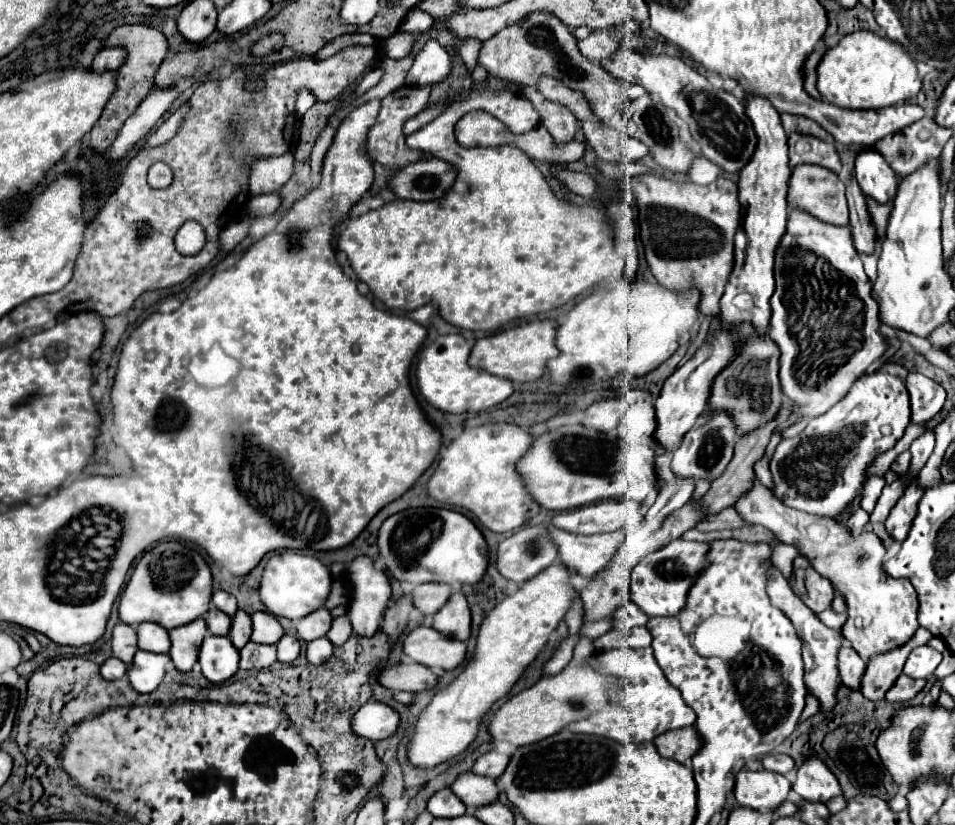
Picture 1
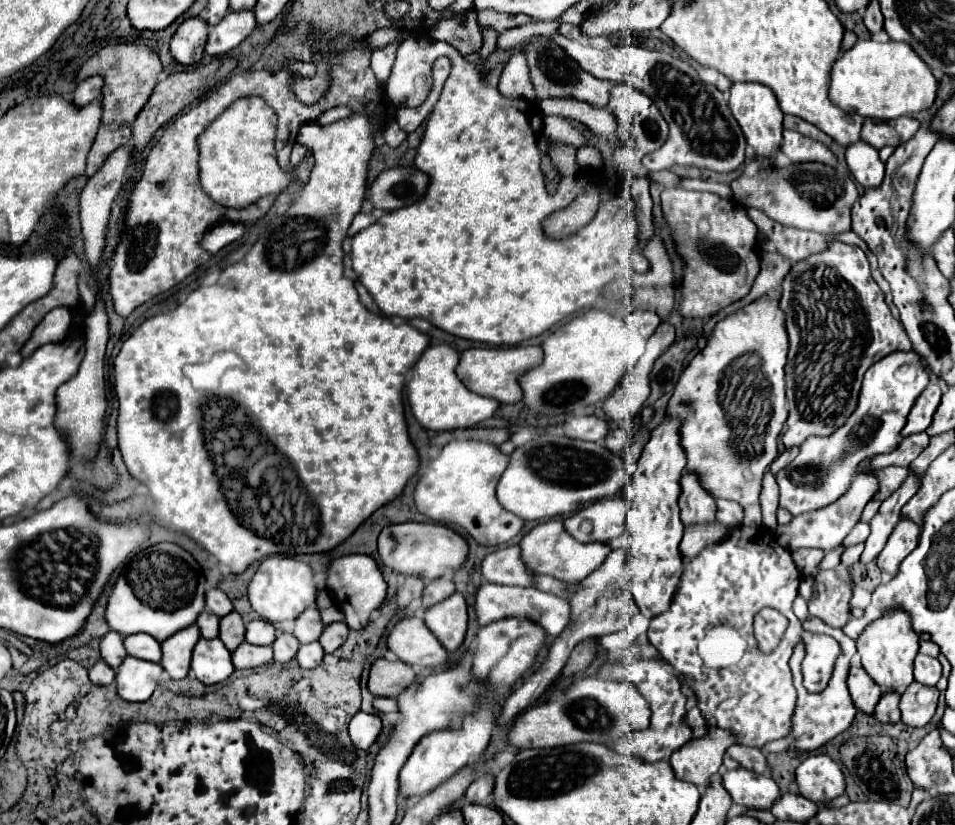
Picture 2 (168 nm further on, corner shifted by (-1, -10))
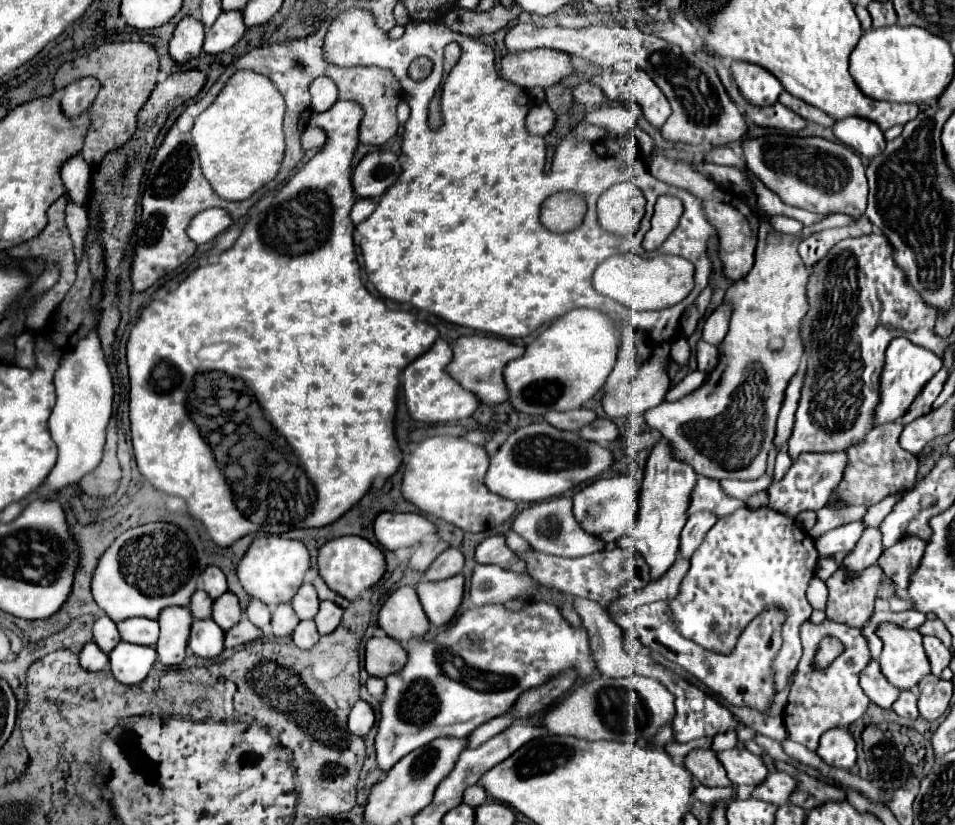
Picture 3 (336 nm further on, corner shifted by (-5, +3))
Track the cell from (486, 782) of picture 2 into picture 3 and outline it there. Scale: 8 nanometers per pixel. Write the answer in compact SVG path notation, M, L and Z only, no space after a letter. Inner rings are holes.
M474 784L474 786L466 788L466 792L464 792L464 802L470 804L472 808L480 806L484 800L486 800L486 790L482 790L480 784Z

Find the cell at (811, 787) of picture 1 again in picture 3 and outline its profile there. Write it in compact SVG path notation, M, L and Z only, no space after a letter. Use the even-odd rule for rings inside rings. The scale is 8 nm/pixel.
M832 728L822 734L816 754L822 762L828 762L828 766L852 770L856 764L856 742L846 728Z

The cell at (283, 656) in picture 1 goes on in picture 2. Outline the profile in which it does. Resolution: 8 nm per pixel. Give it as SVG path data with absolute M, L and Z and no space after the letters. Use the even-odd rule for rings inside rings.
M280 631L278 637L276 637L276 641L272 643L274 661L276 663L288 663L296 655L298 647L300 647L300 643L298 643L298 639L292 633L282 633Z

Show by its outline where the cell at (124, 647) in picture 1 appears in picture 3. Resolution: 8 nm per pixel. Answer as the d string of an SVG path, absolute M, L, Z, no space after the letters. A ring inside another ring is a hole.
M102 616L94 622L94 640L96 644L108 654L110 650L114 650L114 646L120 642L120 634L116 628L116 622L108 616Z

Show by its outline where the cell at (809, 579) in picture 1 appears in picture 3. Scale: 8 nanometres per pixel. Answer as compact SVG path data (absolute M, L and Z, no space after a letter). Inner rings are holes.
M878 564L868 566L858 574L846 574L846 570L838 568L826 580L830 592L826 602L826 616L834 622L862 628L874 610L874 598L882 576L884 572Z

